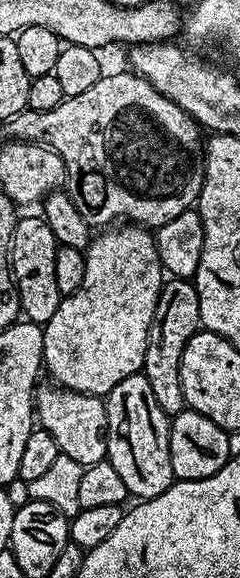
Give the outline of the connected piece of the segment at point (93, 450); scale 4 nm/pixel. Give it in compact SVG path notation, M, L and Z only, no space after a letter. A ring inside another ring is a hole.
M56 383L48 384L38 384L35 390L35 417L40 428L51 431L51 436L55 438L55 443L59 443L61 455L75 459L77 463L83 466L94 465L106 460L109 424L107 423L104 400L101 397L92 397L90 393L76 393L70 389L64 389L62 385Z

